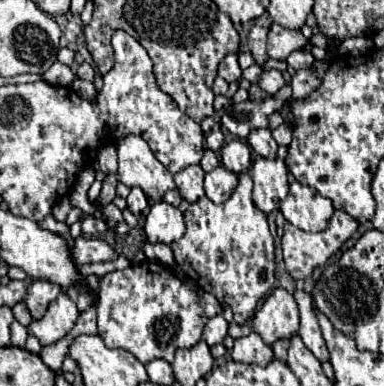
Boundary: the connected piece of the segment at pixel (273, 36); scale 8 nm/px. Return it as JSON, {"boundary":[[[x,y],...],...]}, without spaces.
{"boundary":[[[273,23],[269,29],[269,35],[267,35],[267,55],[271,59],[285,61],[289,57],[289,53],[303,49],[307,43],[309,41],[303,37],[301,31],[285,29],[285,27]]]}

